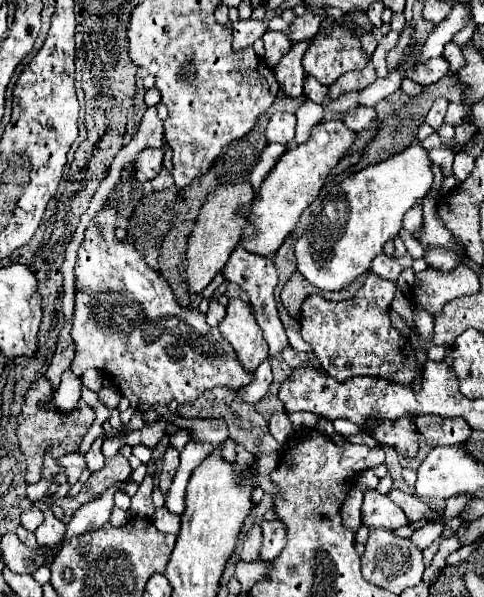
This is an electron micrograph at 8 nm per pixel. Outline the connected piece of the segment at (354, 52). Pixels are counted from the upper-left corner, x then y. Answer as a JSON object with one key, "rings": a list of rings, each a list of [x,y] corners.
{"rings":[[[333,20],[329,24],[323,24],[321,30],[325,30],[325,32],[317,34],[315,42],[309,46],[309,50],[303,56],[303,68],[305,68],[307,74],[317,78],[325,86],[331,86],[345,72],[349,72],[349,70],[363,70],[367,66],[369,56],[361,50],[361,42],[359,42],[357,36],[353,36],[345,28],[335,26]]]}

